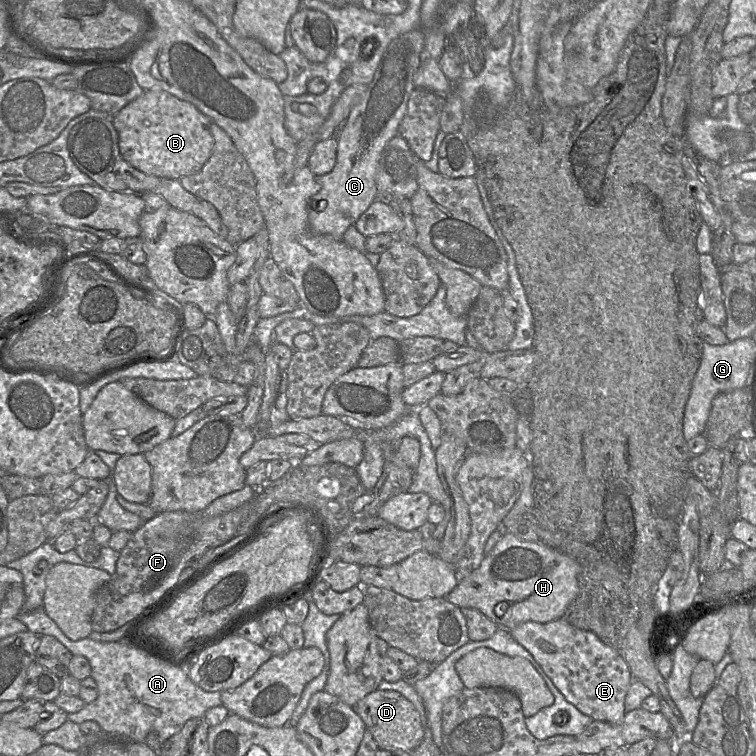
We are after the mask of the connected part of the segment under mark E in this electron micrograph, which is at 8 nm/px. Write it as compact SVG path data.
M564 619L548 623L526 622L509 631L511 636L533 656L565 699L579 711L594 721L611 724L623 722L626 713L625 697L634 677L619 650L605 644L594 633L577 629Z

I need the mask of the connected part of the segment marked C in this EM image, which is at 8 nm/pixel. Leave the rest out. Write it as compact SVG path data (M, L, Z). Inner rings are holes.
M419 27L399 35L385 50L373 80L341 127L334 168L329 173L316 175L321 188L308 202L308 221L313 232L342 239L347 228L355 224L377 199L375 178L378 162L388 141L399 134L409 96L415 88L413 76L420 66L424 44L424 32Z

